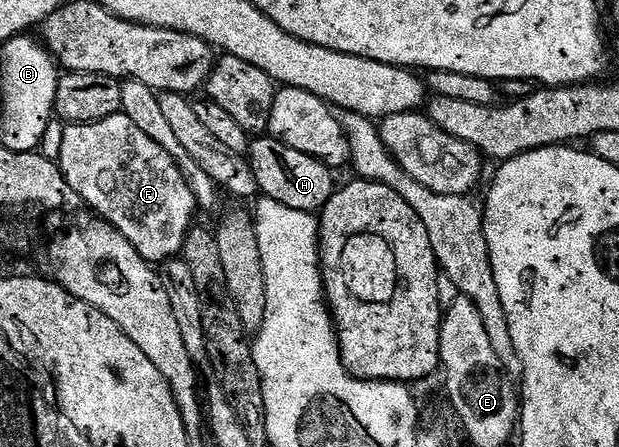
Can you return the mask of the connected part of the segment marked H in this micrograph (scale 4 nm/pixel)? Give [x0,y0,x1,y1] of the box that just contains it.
[247,134,335,213]

